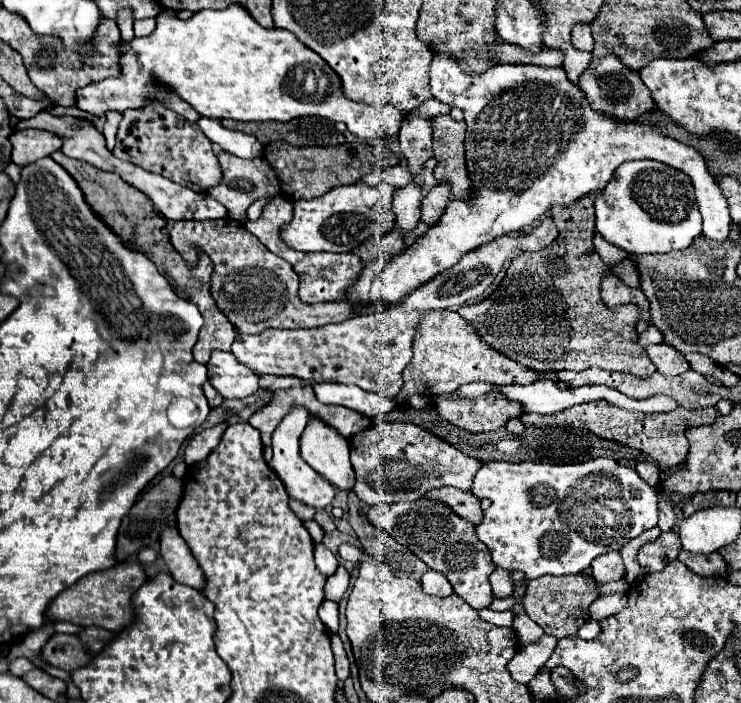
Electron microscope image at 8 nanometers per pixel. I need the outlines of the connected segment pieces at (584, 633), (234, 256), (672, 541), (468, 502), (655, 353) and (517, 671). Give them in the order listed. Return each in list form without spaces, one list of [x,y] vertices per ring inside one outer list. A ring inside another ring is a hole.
[[[589,620],[589,622],[585,622],[585,624],[577,630],[577,636],[579,636],[579,638],[583,638],[583,640],[591,640],[593,636],[597,636],[597,632],[601,632],[599,622]]]
[[[223,218],[223,220],[185,220],[185,222],[171,222],[169,228],[169,236],[173,246],[183,254],[183,258],[187,260],[187,264],[195,266],[197,260],[197,248],[203,250],[205,254],[209,254],[209,258],[213,260],[215,272],[211,278],[211,296],[215,298],[219,310],[237,326],[237,330],[241,334],[261,334],[263,330],[281,330],[281,328],[315,328],[315,326],[325,326],[325,324],[333,324],[333,322],[345,322],[353,316],[361,316],[367,314],[369,310],[389,310],[393,304],[381,300],[375,304],[367,304],[367,306],[357,306],[349,300],[341,300],[341,302],[325,302],[313,304],[303,304],[299,294],[297,294],[297,286],[299,286],[299,276],[295,274],[295,270],[291,268],[291,264],[287,264],[283,258],[275,256],[273,252],[269,252],[251,232],[247,232],[247,228],[231,218]]]
[[[661,532],[655,542],[647,542],[637,552],[637,562],[647,574],[661,572],[681,552],[681,540],[677,532]]]
[[[443,486],[433,492],[427,492],[425,498],[433,498],[433,500],[441,500],[443,504],[449,504],[461,518],[469,520],[471,524],[475,524],[483,512],[479,498],[475,498],[473,492],[465,492],[465,490],[451,488],[451,486]]]
[[[665,342],[647,346],[647,354],[649,354],[651,362],[655,364],[657,372],[663,376],[679,376],[689,370],[689,364],[685,362],[683,354]]]
[[[543,634],[537,642],[527,644],[523,648],[519,648],[519,652],[513,656],[513,660],[509,662],[509,672],[517,682],[527,684],[545,664],[545,660],[551,656],[551,652],[555,650],[557,640],[549,634]]]

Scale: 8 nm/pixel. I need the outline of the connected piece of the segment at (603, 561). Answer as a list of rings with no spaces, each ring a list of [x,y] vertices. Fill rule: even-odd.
[[[607,552],[603,556],[597,556],[593,560],[593,564],[591,564],[591,572],[593,572],[593,578],[599,584],[621,580],[623,578],[623,572],[625,572],[621,554],[619,552]]]

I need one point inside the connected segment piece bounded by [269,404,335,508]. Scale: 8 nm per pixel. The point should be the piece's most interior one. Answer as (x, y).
(302, 482)

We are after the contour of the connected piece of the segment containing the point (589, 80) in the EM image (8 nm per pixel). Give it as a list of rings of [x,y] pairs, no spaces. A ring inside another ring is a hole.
[[[605,56],[601,60],[593,60],[591,66],[587,68],[587,72],[581,74],[579,88],[583,90],[585,98],[589,100],[589,106],[595,112],[611,116],[615,120],[635,120],[643,112],[651,112],[655,108],[651,92],[641,82],[639,74],[637,72],[629,72],[629,68],[625,68],[617,60],[617,56]]]

